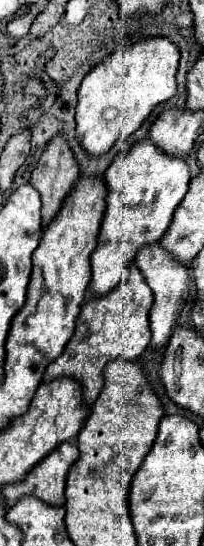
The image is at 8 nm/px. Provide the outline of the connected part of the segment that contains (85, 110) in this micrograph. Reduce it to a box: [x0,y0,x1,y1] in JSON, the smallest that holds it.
[75,37,179,155]

